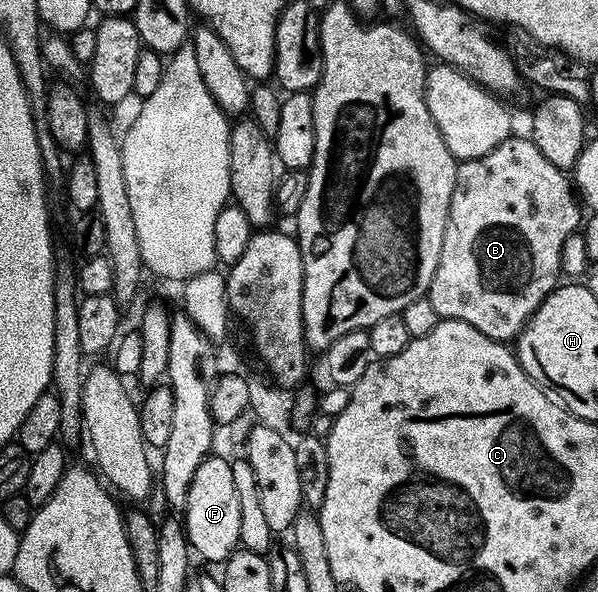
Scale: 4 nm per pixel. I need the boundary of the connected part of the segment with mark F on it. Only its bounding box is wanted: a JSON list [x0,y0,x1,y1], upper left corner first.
[182,454,242,566]

